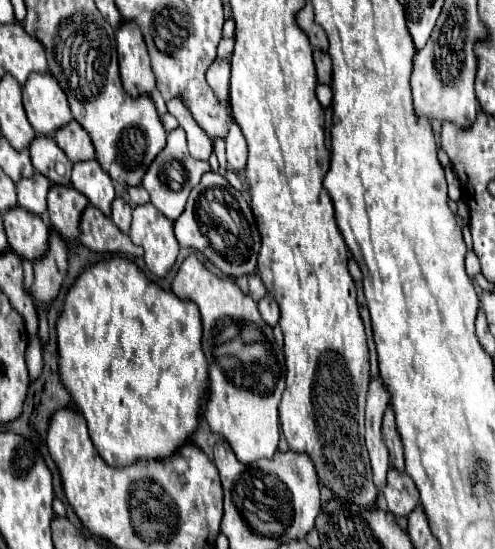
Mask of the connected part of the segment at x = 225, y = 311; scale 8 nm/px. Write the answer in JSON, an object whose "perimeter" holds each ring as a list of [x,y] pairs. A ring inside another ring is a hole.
{"perimeter":[[[194,254],[188,256],[172,280],[172,292],[178,298],[198,304],[202,314],[202,348],[208,360],[210,386],[202,416],[212,434],[228,440],[238,460],[252,464],[260,458],[272,458],[278,448],[280,418],[278,404],[284,392],[284,354],[274,342],[272,328],[262,320],[258,304],[244,294],[236,282],[212,274]],[[234,324],[234,342],[222,342],[224,328]]]}

